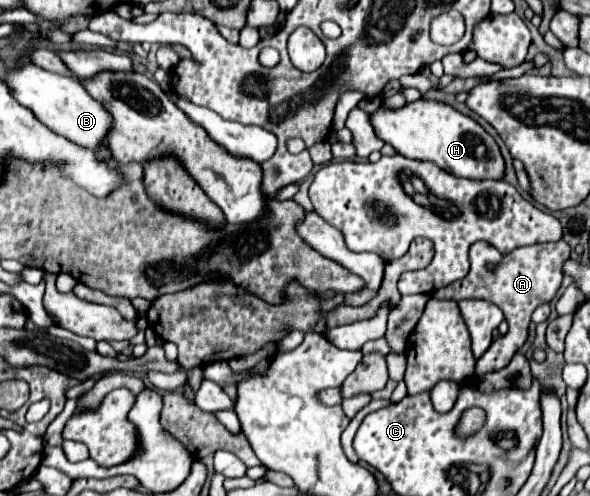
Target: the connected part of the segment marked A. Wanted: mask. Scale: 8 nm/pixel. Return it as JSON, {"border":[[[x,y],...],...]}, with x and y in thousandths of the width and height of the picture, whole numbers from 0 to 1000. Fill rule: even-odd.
{"border":[[[808,486],[795,502],[795,554],[781,567],[771,567],[768,575],[747,579],[744,587],[734,591],[741,603],[768,603],[768,607],[819,603],[819,607],[839,611],[856,631],[863,667],[856,679],[839,683],[832,692],[832,700],[822,708],[822,716],[808,728],[808,756],[853,744],[856,736],[863,736],[863,728],[876,712],[876,704],[883,696],[890,696],[890,688],[897,679],[900,635],[914,615],[934,611],[937,599],[944,595],[951,567],[954,567],[954,534],[964,522],[964,510],[968,510],[968,498],[958,486],[944,486],[944,490],[910,490],[910,494],[883,498],[853,518],[836,494],[822,490],[822,486]],[[832,526],[842,530],[842,542],[836,550],[822,542],[822,530],[832,530]]]}

